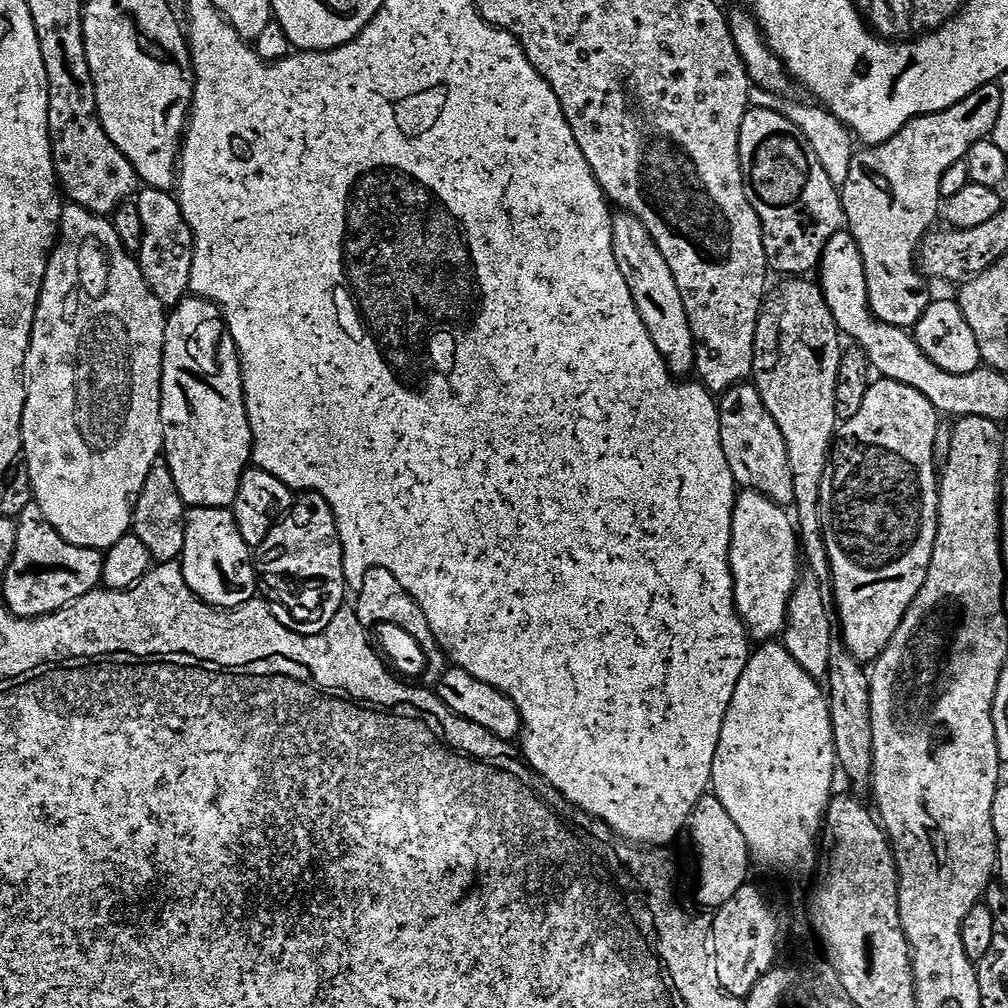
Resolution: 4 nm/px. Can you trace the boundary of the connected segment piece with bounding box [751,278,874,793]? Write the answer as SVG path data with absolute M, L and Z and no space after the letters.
M788 278L776 285L767 293L761 308L758 326L755 328L755 356L752 367L752 383L762 397L763 405L778 423L786 441L787 458L790 459L791 477L794 478L794 512L801 541L801 551L805 563L810 566L810 574L818 578L822 602L826 614L830 617L833 628L830 638L830 666L826 677L826 695L830 722L834 730L834 750L839 771L857 788L857 793L869 791L874 766L874 732L870 722L870 676L865 665L856 660L845 644L844 635L840 633L839 617L836 614L836 595L833 594L832 571L826 549L824 531L821 528L820 492L821 482L827 475L830 463L831 447L838 430L839 420L836 414L836 382L840 362L844 353L842 333L834 322L834 316L826 305L825 296L819 285L808 282L806 278Z

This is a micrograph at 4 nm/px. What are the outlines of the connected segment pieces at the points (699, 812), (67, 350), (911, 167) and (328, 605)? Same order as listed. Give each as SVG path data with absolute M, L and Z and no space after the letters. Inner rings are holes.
M705 794L694 806L688 819L686 837L692 847L692 860L696 863L696 900L704 908L715 910L730 902L742 885L749 883L748 856L750 849L742 830L734 826L726 806L718 802L715 794Z
M69 203L60 219L58 243L52 249L52 257L48 260L48 269L44 285L40 291L40 301L36 307L34 330L30 338L30 350L24 363L24 378L28 389L26 406L22 414L22 464L28 469L30 482L34 486L34 503L46 514L46 522L79 548L99 548L107 550L118 542L118 538L129 535L132 526L132 515L136 509L138 498L146 486L146 474L150 474L150 466L161 459L164 450L164 427L162 426L162 410L160 409L160 387L164 373L164 339L168 318L165 304L152 293L152 287L140 269L139 259L122 246L122 238L118 238L115 223L107 216L98 216L86 210L81 204Z
M999 83L984 84L974 90L974 94L962 98L962 102L946 110L914 117L902 131L894 134L894 138L884 144L865 147L864 153L860 152L846 170L848 181L842 184L846 228L858 242L858 250L862 250L871 310L880 321L910 330L921 320L924 309L931 304L932 294L926 288L927 281L922 279L918 271L918 249L921 240L935 225L932 223L938 220L942 208L940 187L944 184L944 175L959 160L961 163L978 141L991 137L1001 110L1002 90Z
M313 495L311 498L300 498L293 503L291 512L279 520L266 542L258 550L258 580L262 585L263 599L267 600L274 618L282 622L290 631L303 636L317 636L334 622L334 614L345 607L344 591L344 547L336 529L336 519L326 502L326 498Z

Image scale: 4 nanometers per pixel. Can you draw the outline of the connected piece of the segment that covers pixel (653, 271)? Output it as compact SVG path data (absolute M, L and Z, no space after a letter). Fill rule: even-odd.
M623 210L612 217L612 245L618 270L622 270L626 286L630 286L634 306L638 306L638 318L642 318L654 346L658 346L658 354L662 354L673 376L687 377L684 375L696 366L696 340L686 318L686 306L682 306L682 294L678 294L678 282L674 282L666 258L662 258L662 250L658 250L654 238L650 238L650 230L638 217Z

